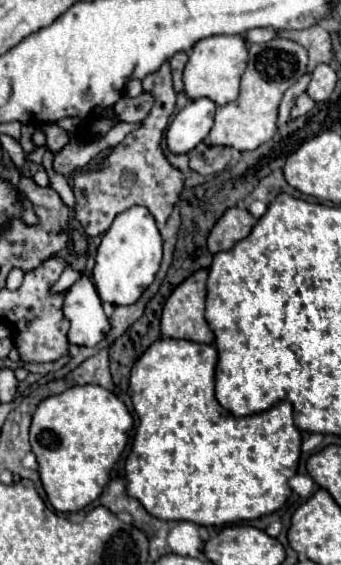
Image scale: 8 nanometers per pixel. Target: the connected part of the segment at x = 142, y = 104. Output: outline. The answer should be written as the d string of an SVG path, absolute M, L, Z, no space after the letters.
M142 91L138 97L128 97L124 95L116 105L116 117L118 121L126 121L126 123L138 123L142 119L146 119L146 115L150 113L154 105L154 95L150 95L150 91Z

